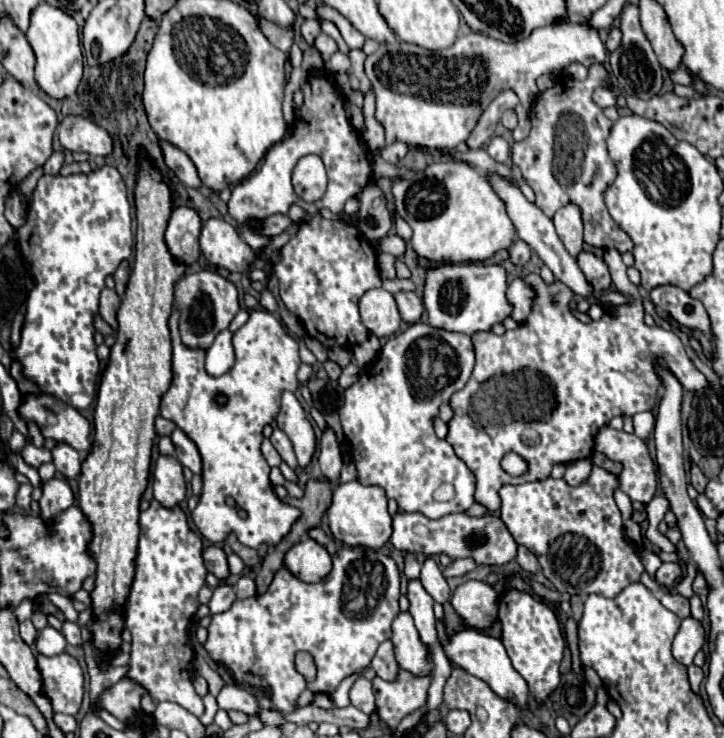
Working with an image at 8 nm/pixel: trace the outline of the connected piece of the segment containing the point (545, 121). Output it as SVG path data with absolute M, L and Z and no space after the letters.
M594 64L590 66L586 80L562 76L550 90L540 92L530 110L532 130L526 140L514 142L512 160L520 166L522 176L536 194L538 208L542 208L546 216L552 218L558 208L576 204L582 212L584 242L596 248L616 248L624 254L632 250L632 240L612 220L604 204L604 192L616 178L616 166L606 150L612 120L608 120L602 114L602 108L592 100L592 92L608 82L610 76L606 68Z

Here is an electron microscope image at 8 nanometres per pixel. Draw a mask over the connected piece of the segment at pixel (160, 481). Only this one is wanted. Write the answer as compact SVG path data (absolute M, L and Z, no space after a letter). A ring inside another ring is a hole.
M160 454L154 464L154 498L168 508L180 504L186 496L186 480L182 472L182 464L178 458Z

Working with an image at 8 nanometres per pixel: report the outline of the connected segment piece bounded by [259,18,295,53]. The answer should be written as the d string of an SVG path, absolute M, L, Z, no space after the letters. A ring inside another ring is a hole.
M264 18L259 20L259 27L268 40L285 53L290 50L295 38L293 29L284 29Z

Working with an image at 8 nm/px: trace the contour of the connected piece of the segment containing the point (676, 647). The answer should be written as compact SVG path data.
M692 616L684 618L682 620L682 626L674 638L674 644L672 644L672 654L674 658L684 664L684 666L690 666L696 652L702 648L704 644L704 626L700 620L694 620Z

